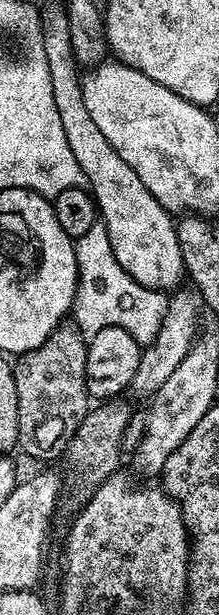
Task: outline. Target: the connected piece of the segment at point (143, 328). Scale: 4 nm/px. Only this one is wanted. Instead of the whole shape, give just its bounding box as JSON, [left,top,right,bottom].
[73,223,167,347]

